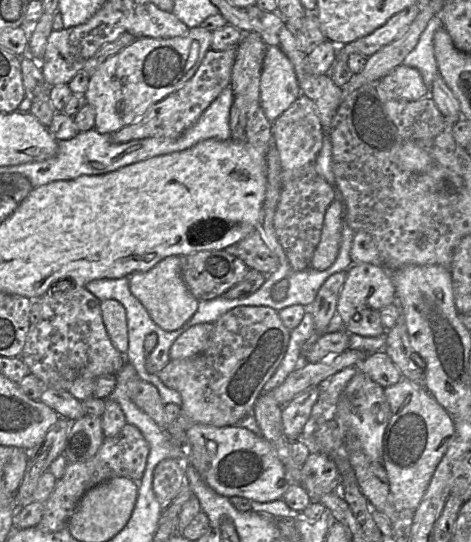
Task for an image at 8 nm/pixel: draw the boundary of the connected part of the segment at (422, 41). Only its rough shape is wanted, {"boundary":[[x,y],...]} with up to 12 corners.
{"boundary":[[432,17],[402,65],[419,71],[429,90],[438,74],[433,36],[443,27]]}

